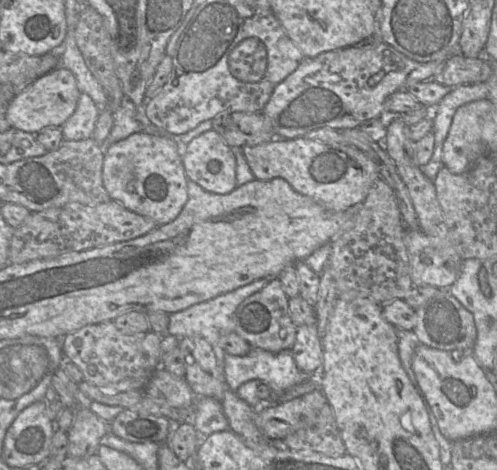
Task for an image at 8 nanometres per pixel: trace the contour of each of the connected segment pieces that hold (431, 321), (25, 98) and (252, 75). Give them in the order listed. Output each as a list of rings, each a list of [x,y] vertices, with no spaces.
[[[439,290],[415,310],[416,323],[412,330],[418,343],[439,350],[460,352],[461,357],[473,355],[477,332],[473,315],[448,290]]]
[[[60,66],[43,75],[8,104],[5,117],[11,128],[37,134],[46,127],[61,127],[74,113],[81,92],[74,74]]]
[[[247,38],[230,53],[231,74],[242,82],[254,83],[263,79],[267,68],[267,50],[258,38]]]

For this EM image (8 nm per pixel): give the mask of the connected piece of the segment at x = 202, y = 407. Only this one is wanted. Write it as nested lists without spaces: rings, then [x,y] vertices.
[[[197,397],[192,424],[201,437],[229,430],[221,404],[211,397]]]

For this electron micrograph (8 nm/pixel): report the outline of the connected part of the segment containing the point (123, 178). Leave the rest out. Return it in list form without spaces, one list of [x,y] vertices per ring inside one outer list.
[[[140,131],[104,148],[102,178],[103,185],[112,200],[136,214],[154,220],[158,225],[172,222],[188,199],[188,179],[184,171],[181,146],[175,138]]]

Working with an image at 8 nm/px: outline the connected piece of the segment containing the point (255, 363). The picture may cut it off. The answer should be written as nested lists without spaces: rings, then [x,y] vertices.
[[[251,348],[244,356],[231,355],[226,353],[223,362],[224,376],[227,384],[233,391],[250,380],[259,380],[265,383],[273,392],[274,403],[279,402],[279,397],[289,388],[300,384],[314,374],[307,374],[298,369],[292,350],[283,350],[278,353],[272,353],[261,348]]]

